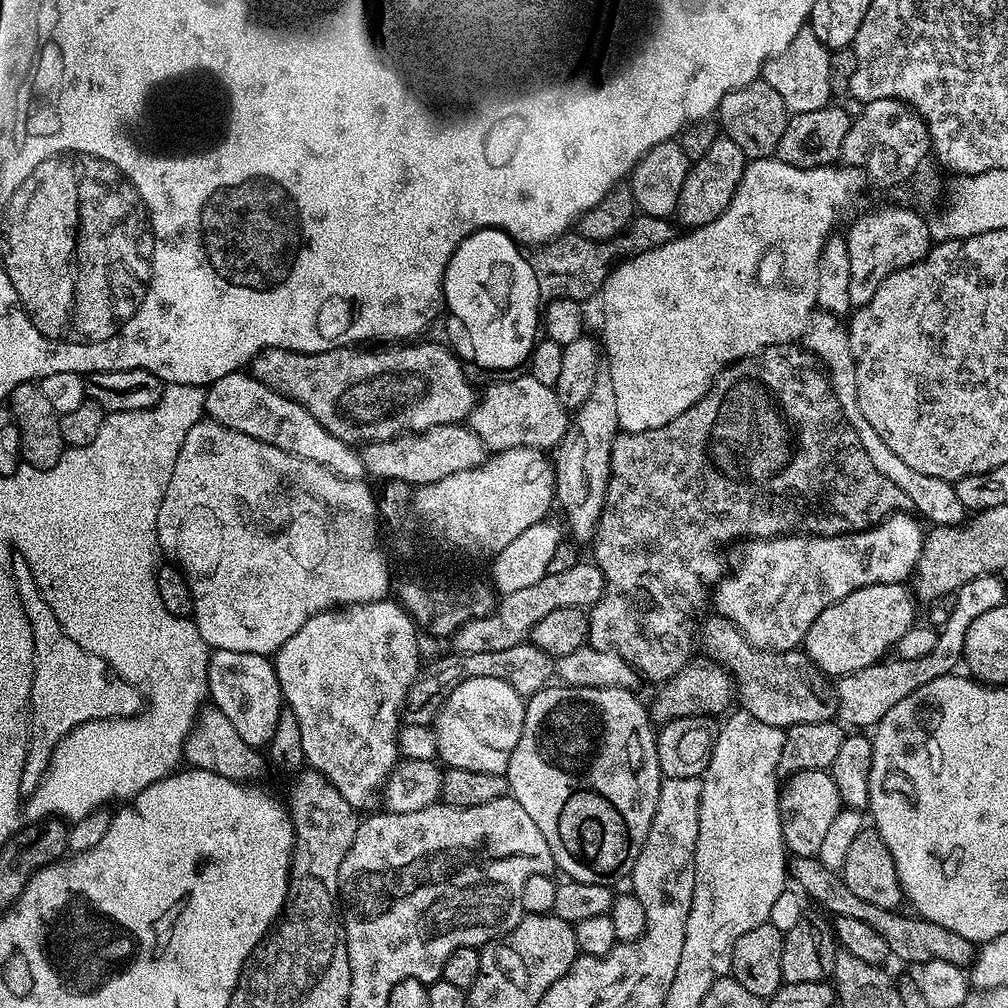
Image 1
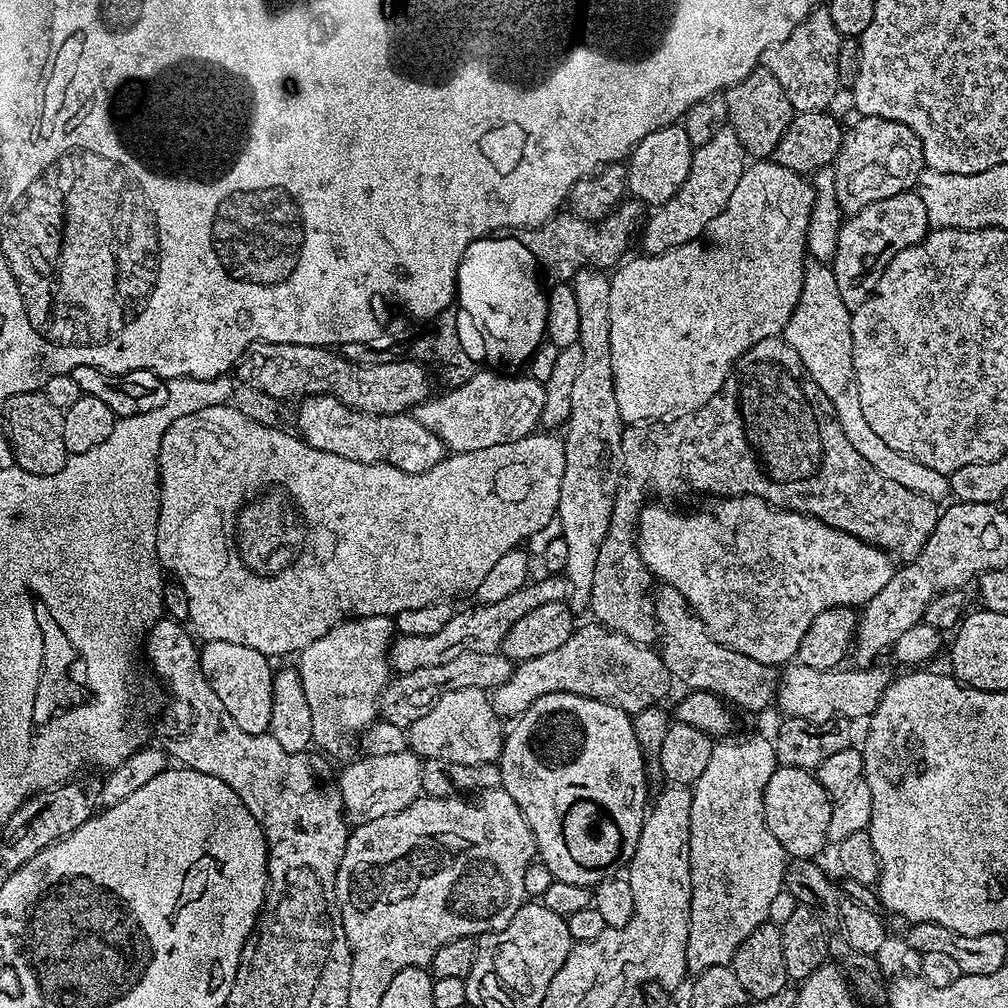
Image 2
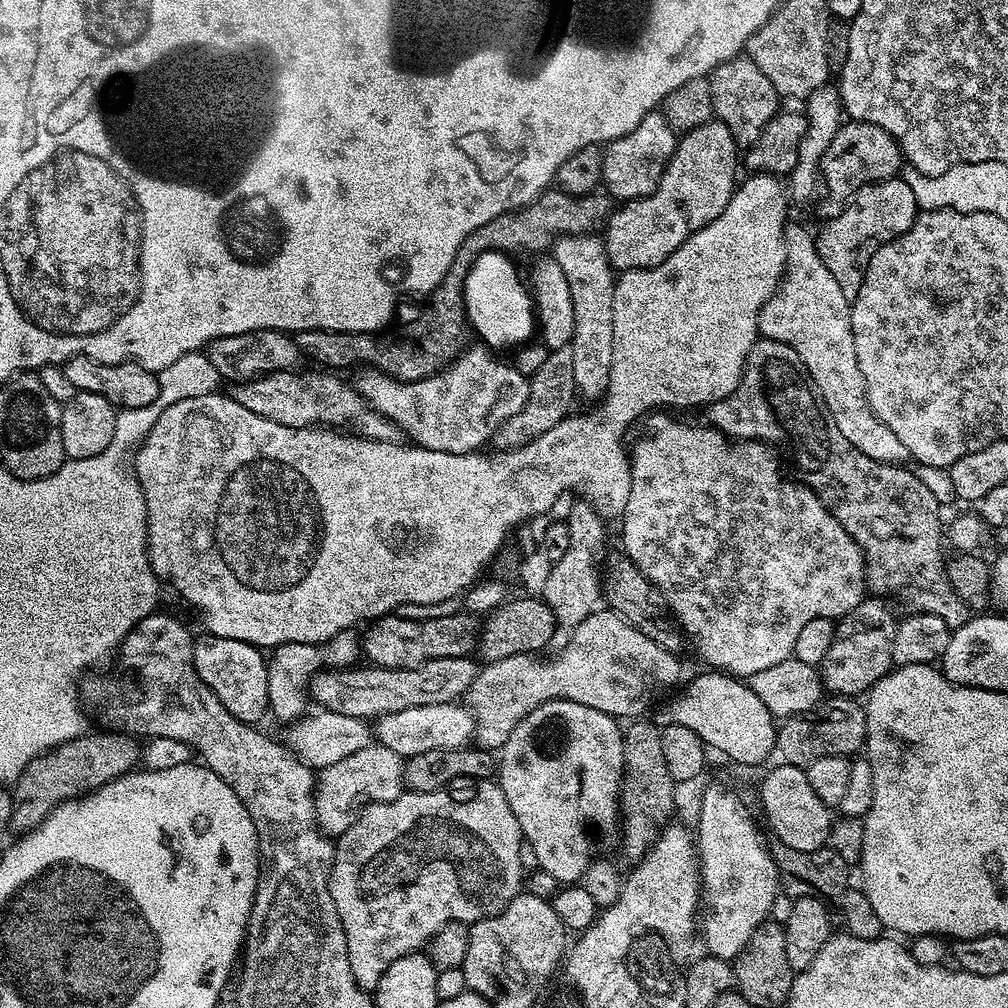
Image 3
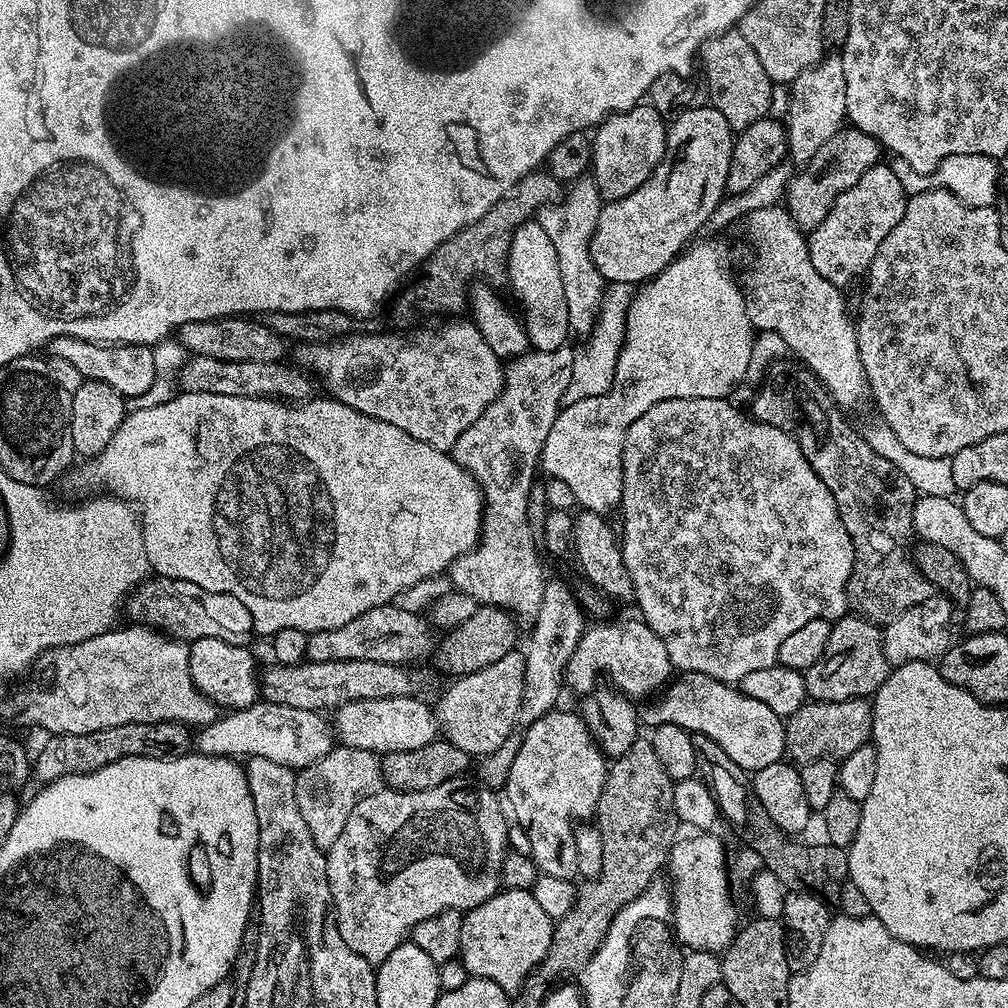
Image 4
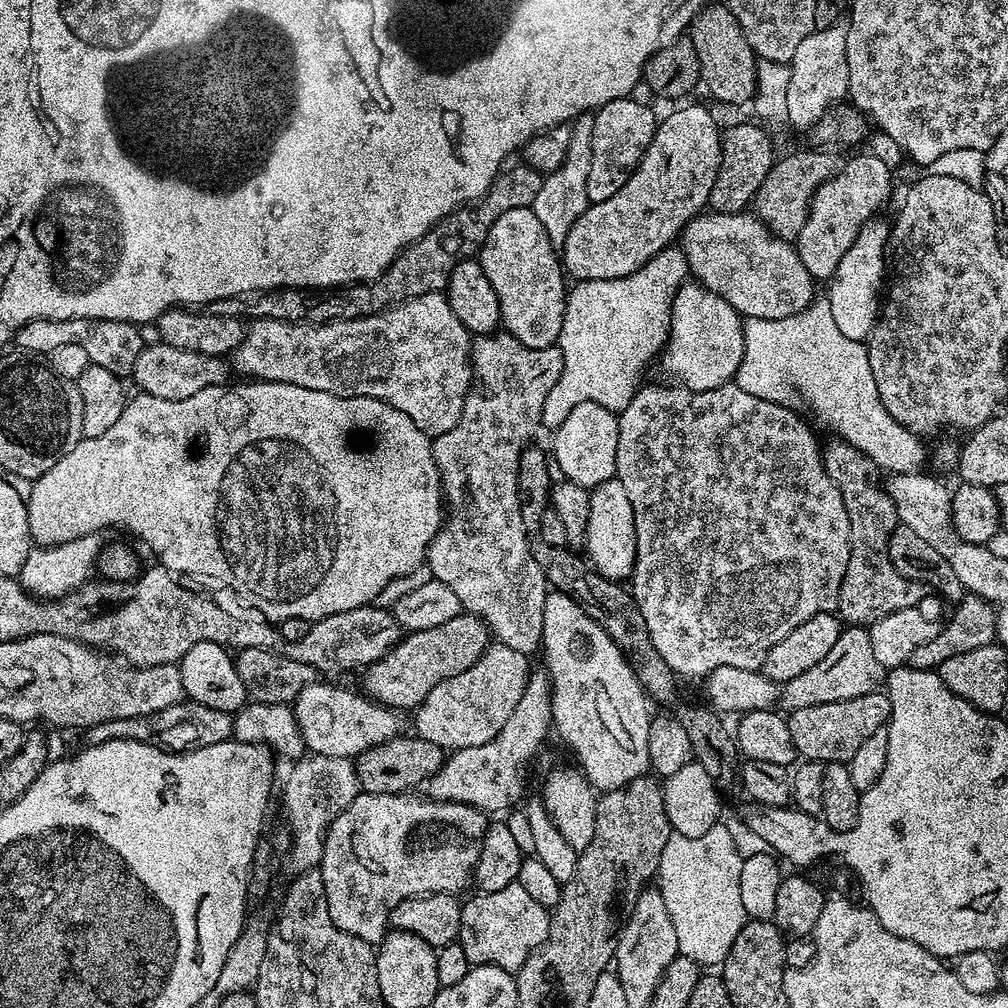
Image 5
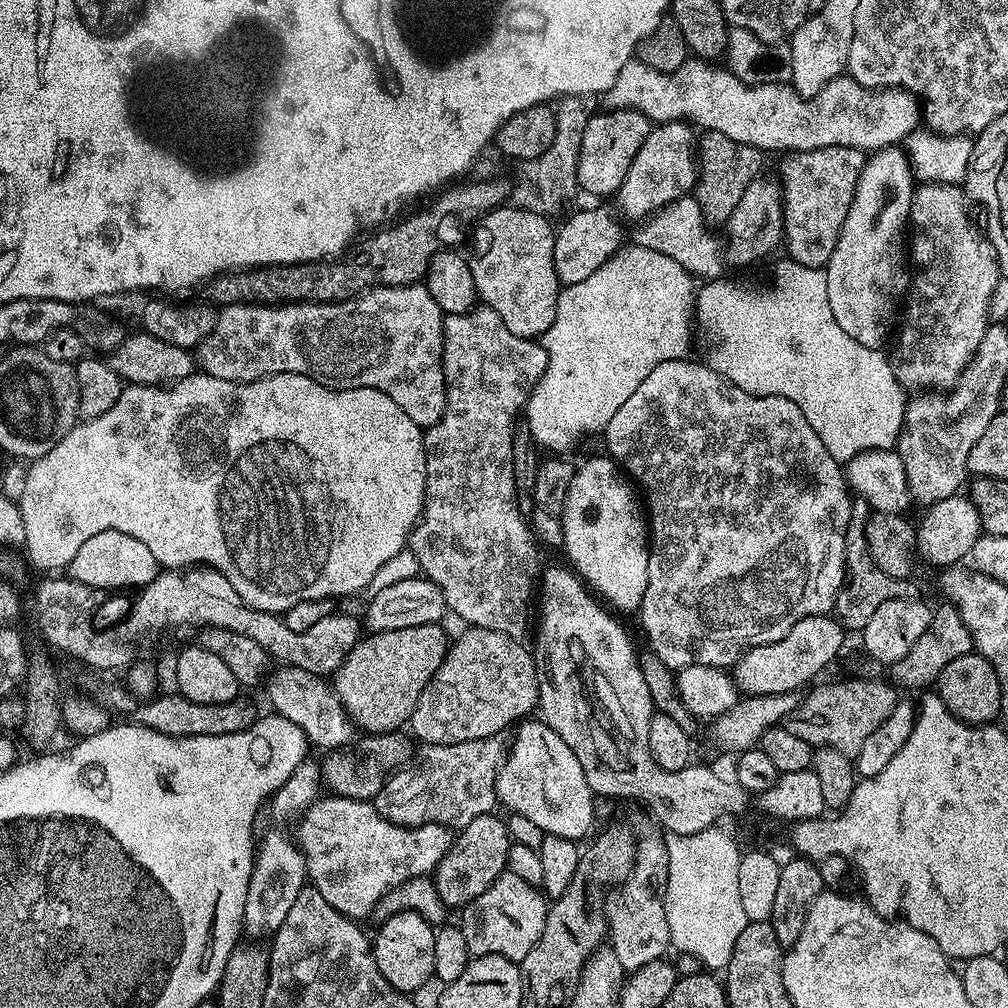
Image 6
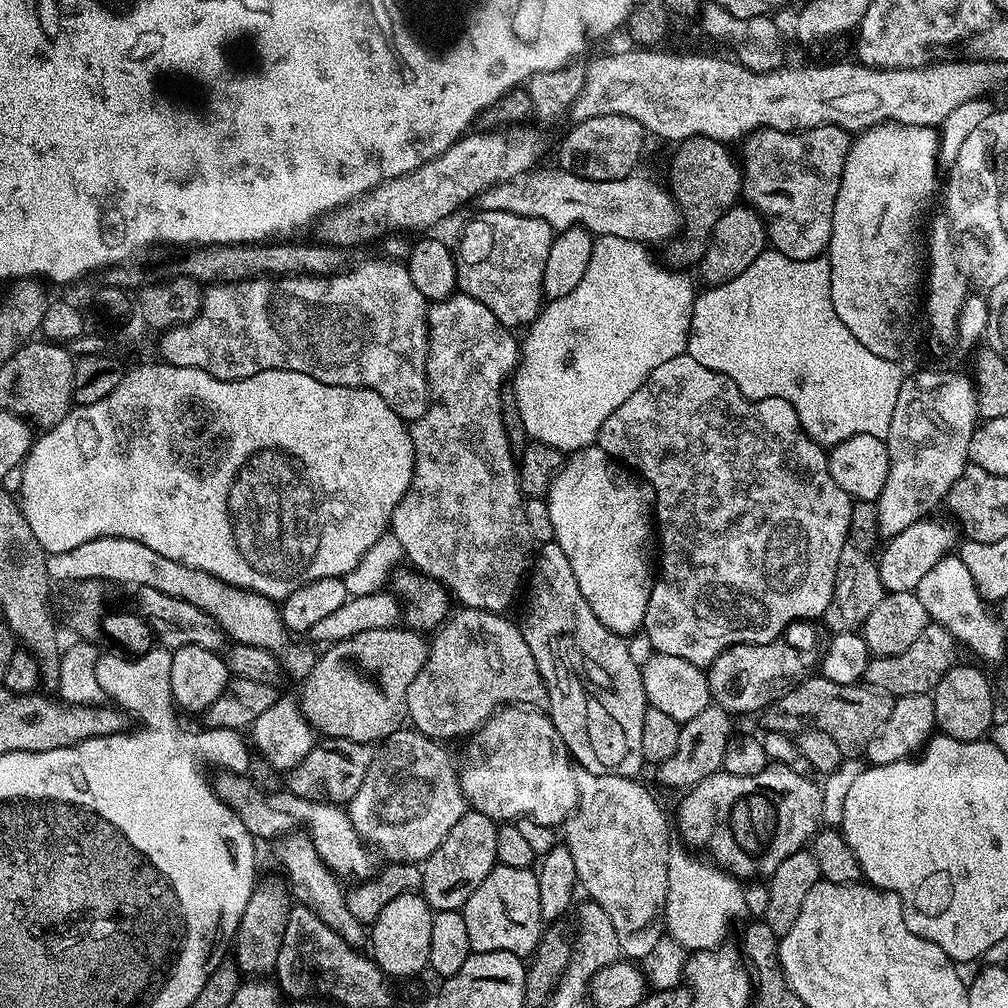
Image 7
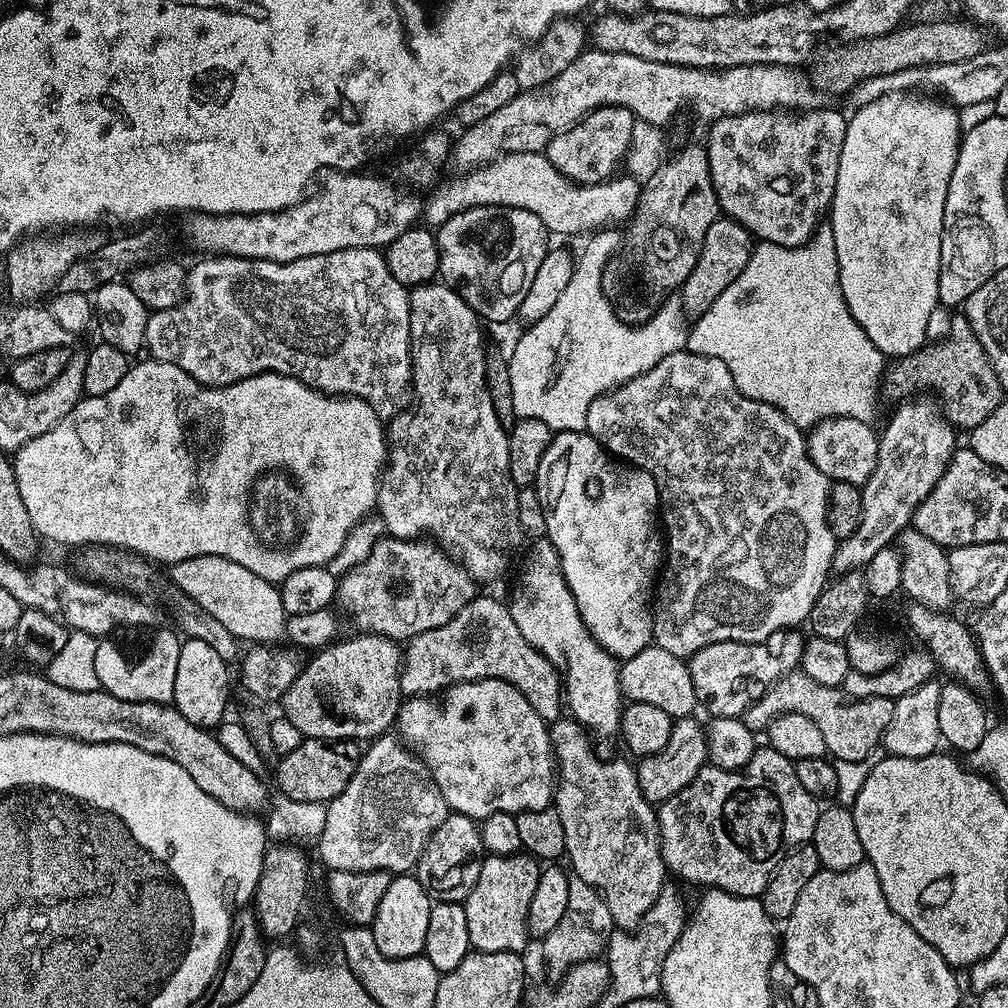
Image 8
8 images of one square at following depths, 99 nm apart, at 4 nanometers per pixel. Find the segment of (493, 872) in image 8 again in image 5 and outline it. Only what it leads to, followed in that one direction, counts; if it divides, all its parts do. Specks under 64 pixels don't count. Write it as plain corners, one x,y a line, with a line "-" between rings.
519,882
495,890
493,893
481,891
473,900
464,900
460,913
460,934
458,942
466,950
469,965
489,964
510,973
517,973
530,958
530,954
546,938
550,930
549,909
542,907

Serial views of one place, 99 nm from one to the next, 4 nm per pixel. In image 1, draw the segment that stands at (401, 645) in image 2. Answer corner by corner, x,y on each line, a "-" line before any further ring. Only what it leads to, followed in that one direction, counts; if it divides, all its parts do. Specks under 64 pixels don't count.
578,562
563,574
543,576
534,586
526,586
515,594
500,596
493,611
482,618
466,622
454,634
455,651
460,654
491,654
493,650
510,650
510,646
525,643
531,637
534,626
553,610
563,608
591,609
604,593
604,575
594,562

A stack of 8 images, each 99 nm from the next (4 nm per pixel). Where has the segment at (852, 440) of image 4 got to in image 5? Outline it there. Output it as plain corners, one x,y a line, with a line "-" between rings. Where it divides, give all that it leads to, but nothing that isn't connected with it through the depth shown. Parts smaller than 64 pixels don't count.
832,438
829,441
829,444
825,443
822,448
824,469
838,486
842,494
842,502
846,506
846,514
850,518
850,562
846,566
846,574
842,578
840,587
840,597
836,603
841,621
848,626
871,626
876,621
886,618
886,614
894,614
898,610
907,608
920,608
923,600
930,596
929,589
898,574
898,570
894,570
894,562
890,562
888,542
890,534
898,527
898,521
894,502
890,498
887,487
881,481
880,484
876,481
877,469
872,461
866,458
866,454
862,454
860,450
854,450
854,446
850,446
842,439

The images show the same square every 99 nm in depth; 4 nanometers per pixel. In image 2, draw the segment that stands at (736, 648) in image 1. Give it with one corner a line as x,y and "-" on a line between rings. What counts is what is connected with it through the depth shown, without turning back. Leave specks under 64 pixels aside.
672,584
655,585
654,615
662,633
658,640
659,654
673,681
681,680
688,690
713,692
729,705
737,704
748,712
760,712
775,701
777,669
771,664
754,662
754,658
746,658
746,654
738,654
738,650
718,643

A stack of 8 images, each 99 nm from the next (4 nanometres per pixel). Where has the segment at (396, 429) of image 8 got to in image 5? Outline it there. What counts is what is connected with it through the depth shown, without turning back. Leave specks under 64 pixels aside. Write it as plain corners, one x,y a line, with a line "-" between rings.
497,330
490,336
473,339
472,374
478,388
484,392
469,392
462,418
454,430
432,440
434,462
440,475
440,486
444,489
446,519
428,544
426,562
433,571
433,580
446,582
446,586
458,594
460,607
465,613
480,617
499,643
510,646
510,650
518,650
518,654
531,657
532,652
541,651
544,643
542,618
550,587
530,552
530,542
522,524
518,502
518,464
524,448
533,443
532,435
541,431
542,406
546,406
546,394
554,390
554,382
558,382
558,374
562,374
562,354
556,346
522,346
522,342
509,332

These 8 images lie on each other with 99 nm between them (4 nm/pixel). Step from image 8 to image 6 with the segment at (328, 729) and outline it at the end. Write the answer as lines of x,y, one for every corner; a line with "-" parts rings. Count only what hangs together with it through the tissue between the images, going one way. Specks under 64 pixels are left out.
435,623
406,626
406,630
372,632
358,641
350,654
346,654
342,666
338,666
334,674
334,687
342,706
359,727
360,724
364,727
365,733
394,732
403,729
411,721
412,711
420,701
422,690
432,681
438,666
442,666
450,647
450,636
440,627
439,623

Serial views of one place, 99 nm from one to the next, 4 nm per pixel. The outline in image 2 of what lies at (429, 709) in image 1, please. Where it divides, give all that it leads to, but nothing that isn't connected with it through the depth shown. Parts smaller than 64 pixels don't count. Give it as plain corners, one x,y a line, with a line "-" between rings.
503,651
486,654
463,652
458,658
450,658
450,662
442,662
442,666
422,666
422,670
393,675
380,694
379,715
386,722
394,722
394,726
407,730
444,692
463,688
495,690
510,678
513,667
513,661
506,659

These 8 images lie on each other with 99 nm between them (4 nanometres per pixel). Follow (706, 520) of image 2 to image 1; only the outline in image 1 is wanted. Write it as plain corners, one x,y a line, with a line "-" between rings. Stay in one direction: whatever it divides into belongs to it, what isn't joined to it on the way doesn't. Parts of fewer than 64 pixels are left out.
907,511
893,512
881,524
875,524
865,532
848,532
844,536
789,534
771,536
768,540
749,539
743,545
745,548
740,552
736,569
733,572
731,569
715,585
715,611
730,621
756,648
764,648
768,652
790,652
799,649
814,618
818,618
818,614
822,614
822,610
826,610
834,602
846,598
846,594
854,594
854,590
862,586
899,584
907,581
916,571
926,532
925,529
920,529
921,521
915,515
908,515
912,514

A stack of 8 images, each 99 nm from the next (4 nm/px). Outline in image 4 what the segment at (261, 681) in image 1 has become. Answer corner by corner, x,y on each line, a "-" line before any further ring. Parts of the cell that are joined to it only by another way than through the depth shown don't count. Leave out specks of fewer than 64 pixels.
202,638
191,641
190,678
194,678
194,686
206,698
210,698
224,710
248,708
257,703
260,696
258,667
252,657
251,647
242,644
222,642
218,638

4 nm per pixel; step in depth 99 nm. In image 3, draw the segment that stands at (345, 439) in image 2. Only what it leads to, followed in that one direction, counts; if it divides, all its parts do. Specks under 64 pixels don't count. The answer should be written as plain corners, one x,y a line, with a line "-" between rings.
328,370
300,371
271,372
265,376
257,376
254,380
233,383
230,395
234,402
246,406
246,410
254,410
254,414
262,414
262,418
270,418
270,422
278,422
282,426
331,426
337,430
347,430
353,436
364,436
368,440
401,439
401,429
390,418
371,408
356,393
351,383
343,384
336,377
339,375

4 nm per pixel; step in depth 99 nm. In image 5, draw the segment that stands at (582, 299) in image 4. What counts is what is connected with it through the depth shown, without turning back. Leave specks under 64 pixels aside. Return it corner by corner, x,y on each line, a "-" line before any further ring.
584,112
571,121
571,125
570,150
566,150
566,158
562,161
562,166
544,176
542,190
538,190
531,207
532,212
538,214
538,222
542,222
550,242
557,250
563,249
566,234
570,234
570,226
574,226
574,222
582,218
590,203
586,194
586,178
590,175
594,115
592,112

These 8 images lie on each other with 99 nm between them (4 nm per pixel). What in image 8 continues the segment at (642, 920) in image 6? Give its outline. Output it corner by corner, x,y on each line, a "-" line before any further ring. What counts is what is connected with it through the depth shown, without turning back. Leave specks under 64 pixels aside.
561,718
551,725
550,731
552,755
558,769
554,807
558,818
562,818
566,860
572,863
571,871
576,876
600,892
612,915
613,925
620,930
635,930
666,883
666,869
660,853
660,828
656,825
657,809
642,794
635,767
624,760
599,760
588,741
589,733
579,721

